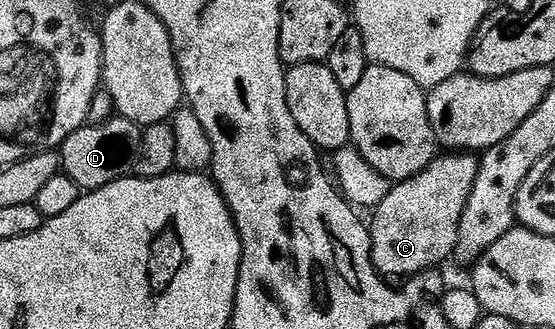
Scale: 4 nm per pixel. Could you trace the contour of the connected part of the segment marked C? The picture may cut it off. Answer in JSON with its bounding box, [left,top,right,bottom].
[369,151,479,279]

